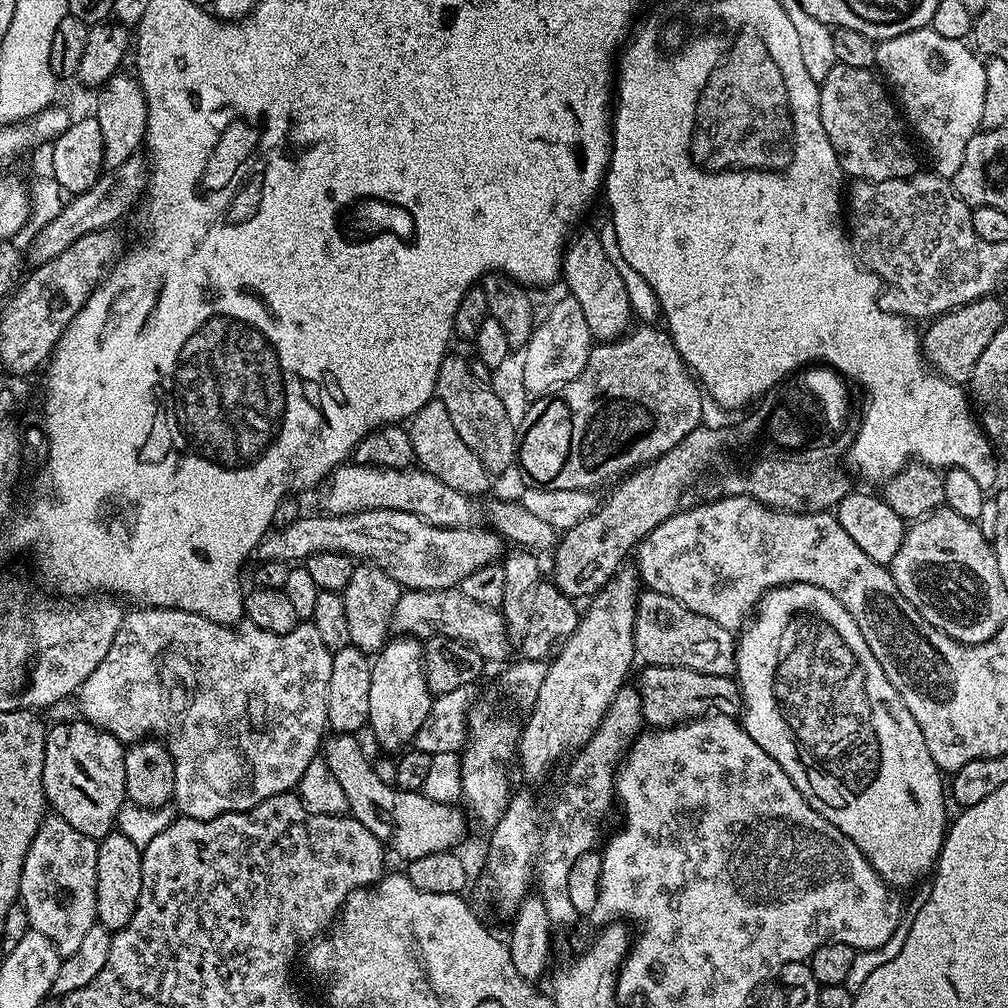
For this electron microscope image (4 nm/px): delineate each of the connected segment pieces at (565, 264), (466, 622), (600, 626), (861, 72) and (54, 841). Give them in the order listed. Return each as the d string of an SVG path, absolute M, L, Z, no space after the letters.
M599 231L580 232L575 236L576 233L567 241L562 253L562 284L568 287L565 288L567 295L582 306L582 314L586 317L586 326L590 326L593 341L619 340L629 331L634 320L622 274L618 274L618 266L606 258Z
M459 587L401 591L398 606L394 606L390 628L393 633L404 638L441 635L461 640L471 644L474 650L478 650L478 654L489 665L500 663L503 665L509 659L507 656L511 654L512 648L514 652L514 640L508 635L508 627L503 615L497 609L481 606L480 603L466 598L466 594L462 594Z
M626 566L618 571L589 601L589 608L583 611L574 634L567 639L560 651L553 657L546 678L538 692L538 698L531 705L531 714L523 723L520 742L517 745L518 764L523 772L536 780L542 777L558 760L578 751L589 739L608 712L613 698L625 685L624 680L633 662L636 662L636 647L633 644L633 626L636 621L636 606L639 600L639 573Z
M836 63L834 70L819 81L819 86L822 130L826 130L830 146L834 146L834 154L845 177L893 180L916 175L916 156L904 137L901 113L885 81L872 68Z
M55 814L45 815L26 854L20 875L19 907L26 910L31 931L50 938L61 957L74 954L96 918L97 841L74 830Z

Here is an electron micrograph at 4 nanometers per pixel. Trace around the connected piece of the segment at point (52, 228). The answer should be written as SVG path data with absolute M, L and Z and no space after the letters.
M137 154L126 162L122 162L122 166L107 169L97 178L94 186L90 186L90 190L73 195L63 205L61 213L37 231L40 233L29 246L28 252L26 248L27 263L29 260L29 265L35 266L42 262L50 262L50 258L58 258L58 254L62 254L62 250L66 250L66 246L74 246L74 242L78 242L78 238L103 228L119 225L118 222L124 214L132 207L133 211L137 207L138 201L145 195L150 164L145 157L144 160L142 157L143 155Z

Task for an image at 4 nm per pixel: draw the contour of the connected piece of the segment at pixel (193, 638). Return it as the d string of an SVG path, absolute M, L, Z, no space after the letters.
M140 606L137 612L129 611L124 621L118 626L106 656L92 674L75 693L74 704L79 715L96 728L108 732L118 738L121 744L135 744L137 740L155 738L168 748L174 768L174 804L177 804L183 815L195 820L209 820L227 812L249 812L254 806L266 802L266 798L274 798L283 792L292 792L304 778L304 772L310 762L317 759L322 748L322 741L328 728L328 711L326 698L330 698L330 666L333 649L322 642L322 637L311 622L300 622L290 634L270 634L270 630L262 630L247 622L235 628L219 624L199 616L193 612L183 612L177 608L149 608Z

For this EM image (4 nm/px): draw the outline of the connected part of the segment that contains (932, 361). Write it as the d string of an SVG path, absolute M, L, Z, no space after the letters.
M995 295L983 296L981 300L971 300L960 308L954 308L942 316L935 317L922 332L924 359L939 375L952 384L967 385L972 379L972 368L982 358L982 350L990 343L990 338L1005 327L1004 308L996 301Z

